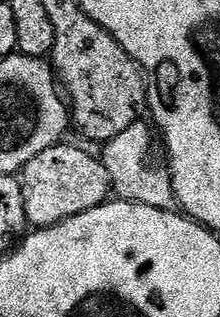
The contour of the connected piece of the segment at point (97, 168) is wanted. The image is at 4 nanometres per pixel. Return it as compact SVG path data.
M69 141L43 149L39 157L31 157L19 173L23 189L23 209L27 209L30 228L54 227L79 213L101 207L110 198L113 186L107 169L96 154L72 147Z

